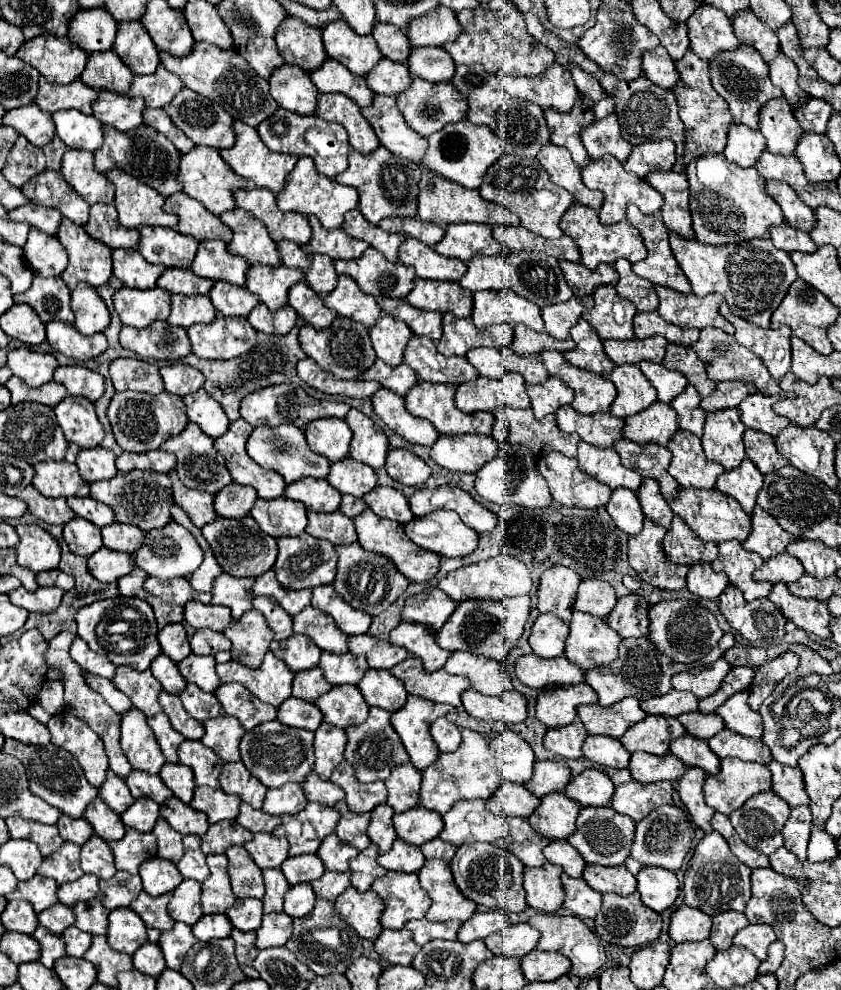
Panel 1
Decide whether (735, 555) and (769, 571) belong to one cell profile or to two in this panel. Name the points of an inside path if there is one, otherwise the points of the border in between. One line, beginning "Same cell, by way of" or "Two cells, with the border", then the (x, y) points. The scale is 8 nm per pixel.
Two cells, with the border (764, 560), (762, 566), (758, 567), (758, 569), (754, 571), (753, 578), (759, 582), (770, 582), (773, 584)

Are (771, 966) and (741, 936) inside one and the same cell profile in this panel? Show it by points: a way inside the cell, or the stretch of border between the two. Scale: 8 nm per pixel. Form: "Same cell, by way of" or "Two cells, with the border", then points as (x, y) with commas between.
Two cells, with the border (761, 962), (767, 959), (768, 949), (770, 948), (770, 945), (773, 942), (778, 941)

